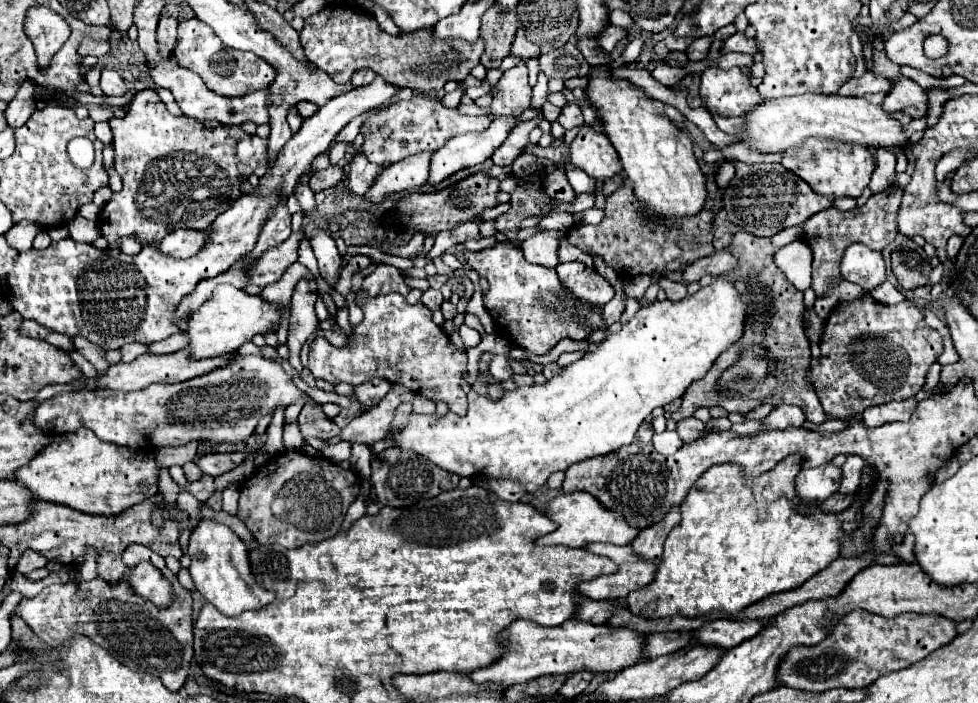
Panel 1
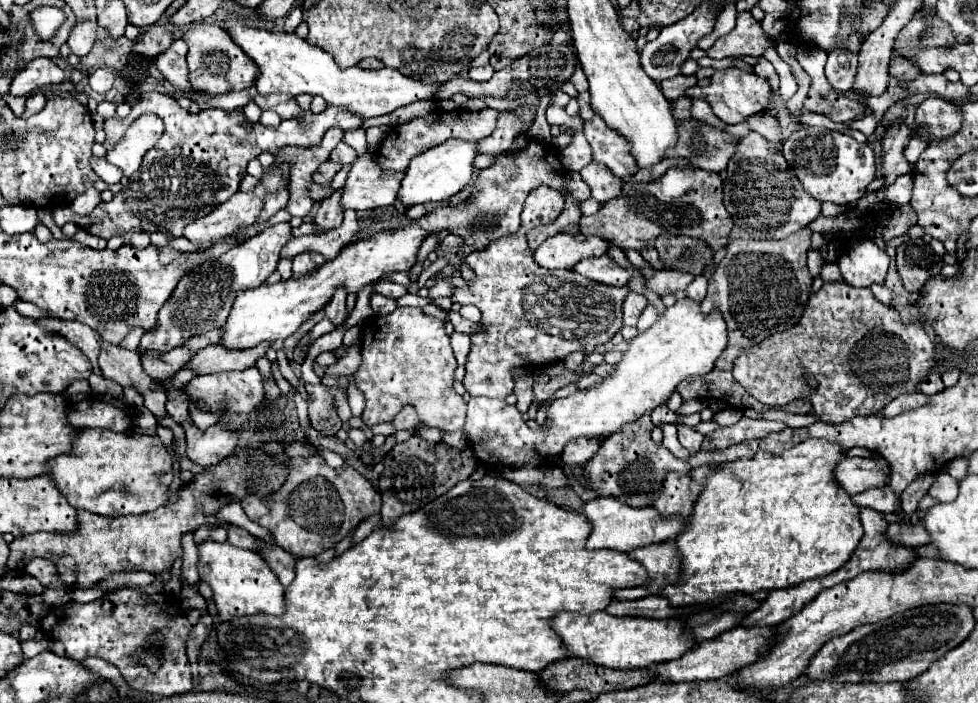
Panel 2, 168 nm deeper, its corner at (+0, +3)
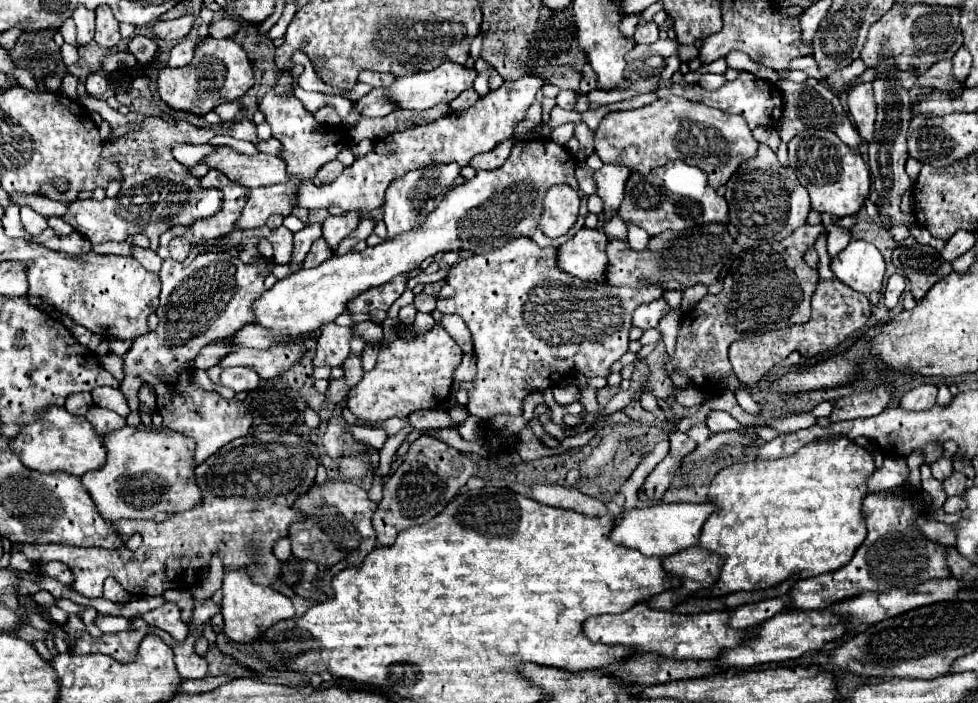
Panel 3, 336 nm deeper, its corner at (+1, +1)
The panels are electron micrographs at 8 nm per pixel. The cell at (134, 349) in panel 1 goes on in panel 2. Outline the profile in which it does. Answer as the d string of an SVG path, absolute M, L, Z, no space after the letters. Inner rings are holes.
M176 347L174 351L138 351L142 359L142 369L152 377L152 379L168 379L172 377L192 355L194 351L188 351L184 347Z

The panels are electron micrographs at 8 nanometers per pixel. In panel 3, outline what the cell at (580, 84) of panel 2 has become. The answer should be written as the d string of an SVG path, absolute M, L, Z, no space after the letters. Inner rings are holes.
M561 90L555 100L556 104L562 109L572 111L574 110L577 96L575 95L575 93L573 93L573 91Z

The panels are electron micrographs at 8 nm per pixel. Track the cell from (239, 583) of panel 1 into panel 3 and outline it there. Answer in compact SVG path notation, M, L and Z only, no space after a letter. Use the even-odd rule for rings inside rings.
M245 569L237 571L225 571L223 575L223 621L225 621L225 635L235 641L235 643L253 643L269 625L275 625L277 621L291 619L295 615L295 607L289 597L281 595L279 591L265 587L265 585L255 585Z

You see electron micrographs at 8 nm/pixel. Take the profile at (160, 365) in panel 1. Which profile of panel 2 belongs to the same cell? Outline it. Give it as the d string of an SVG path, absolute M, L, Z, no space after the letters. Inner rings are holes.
M260 343L258 347L234 351L220 345L210 345L192 355L188 363L184 363L184 369L194 371L196 375L206 373L218 373L218 371L232 371L232 369L246 369L256 363L264 355L264 351L270 347L270 343Z

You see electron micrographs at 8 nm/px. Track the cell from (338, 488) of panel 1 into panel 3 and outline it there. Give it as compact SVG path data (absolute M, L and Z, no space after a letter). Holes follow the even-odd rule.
M327 481L325 485L313 485L305 495L301 495L295 503L299 513L307 515L305 523L293 523L289 529L289 539L293 545L293 555L305 561L313 561L323 567L331 567L339 561L361 565L363 557L367 557L375 547L375 531L371 525L371 517L377 509L377 503L369 501L367 491L363 491L355 483L347 481Z

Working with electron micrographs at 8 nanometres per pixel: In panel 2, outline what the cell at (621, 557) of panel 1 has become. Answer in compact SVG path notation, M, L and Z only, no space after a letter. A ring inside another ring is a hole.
M658 543L646 545L636 551L626 553L630 559L640 561L644 569L650 573L646 585L630 587L630 589L614 589L614 599L640 599L646 595L660 595L666 585L674 583L680 573L680 555L674 543Z

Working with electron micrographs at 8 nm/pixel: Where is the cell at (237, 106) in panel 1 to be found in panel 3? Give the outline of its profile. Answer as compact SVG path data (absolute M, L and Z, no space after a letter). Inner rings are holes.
M191 39L179 41L179 43L171 49L171 55L169 55L169 67L181 67L181 65L191 63L193 53L195 53L195 43L193 43Z

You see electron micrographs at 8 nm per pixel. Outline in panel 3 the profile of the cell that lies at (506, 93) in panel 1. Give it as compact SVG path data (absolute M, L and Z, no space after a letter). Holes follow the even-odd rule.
M505 141L501 145L497 145L493 151L487 151L487 153L481 153L477 157L473 157L470 161L471 167L477 169L477 171L491 171L491 169L499 169L505 159L509 157L511 153L511 141Z

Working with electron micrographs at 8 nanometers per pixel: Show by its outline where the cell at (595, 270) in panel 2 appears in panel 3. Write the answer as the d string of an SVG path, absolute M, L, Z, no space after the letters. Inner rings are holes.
M709 223L685 231L665 231L653 235L643 251L631 249L627 239L611 239L607 245L607 283L637 289L641 289L641 285L661 285L661 289L667 291L685 291L697 283L711 285L719 279L719 273L731 255L731 245L733 237L729 233L729 223Z

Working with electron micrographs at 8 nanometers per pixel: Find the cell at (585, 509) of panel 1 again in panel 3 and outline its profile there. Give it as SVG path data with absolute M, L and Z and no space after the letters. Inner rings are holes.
M661 503L661 505L633 509L629 513L623 513L623 519L611 531L611 539L619 545L641 551L647 557L675 555L677 551L697 545L697 537L701 535L701 525L709 519L709 513L713 513L713 505L709 505L709 503L699 503L699 505L695 505L695 503Z

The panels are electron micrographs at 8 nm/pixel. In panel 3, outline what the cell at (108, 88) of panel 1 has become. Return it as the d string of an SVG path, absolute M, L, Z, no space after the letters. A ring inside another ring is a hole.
M91 73L87 77L87 81L85 81L85 87L87 87L89 95L95 95L95 97L105 95L107 93L107 79L103 75L99 75L99 73Z

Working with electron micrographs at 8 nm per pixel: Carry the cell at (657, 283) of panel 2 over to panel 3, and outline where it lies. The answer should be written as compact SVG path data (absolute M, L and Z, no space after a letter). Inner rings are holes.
M517 237L513 241L509 241L505 247L497 249L497 251L491 251L491 253L485 253L485 255L471 255L463 261L459 261L455 267L449 269L449 277L447 277L447 283L457 291L455 297L451 299L439 299L437 301L437 309L443 313L443 315L459 315L471 335L473 335L473 347L475 347L475 359L477 359L477 377L473 379L473 389L469 391L469 413L471 415L477 415L481 419L489 419L493 417L493 413L517 413L521 415L523 409L523 399L531 393L541 393L545 389L551 389L553 385L549 385L549 381L553 383L555 377L563 377L571 371L577 371L585 377L609 377L611 373L611 365L621 359L623 353L627 353L627 345L629 345L629 331L633 327L633 311L643 305L643 303L651 303L653 299L659 299L663 297L663 289L659 287L643 287L643 289L629 289L629 287L613 287L613 285L597 285L597 283L585 283L561 269L557 269L557 261L549 258L556 258L557 248L556 247L539 247L535 241L529 241L527 237Z

